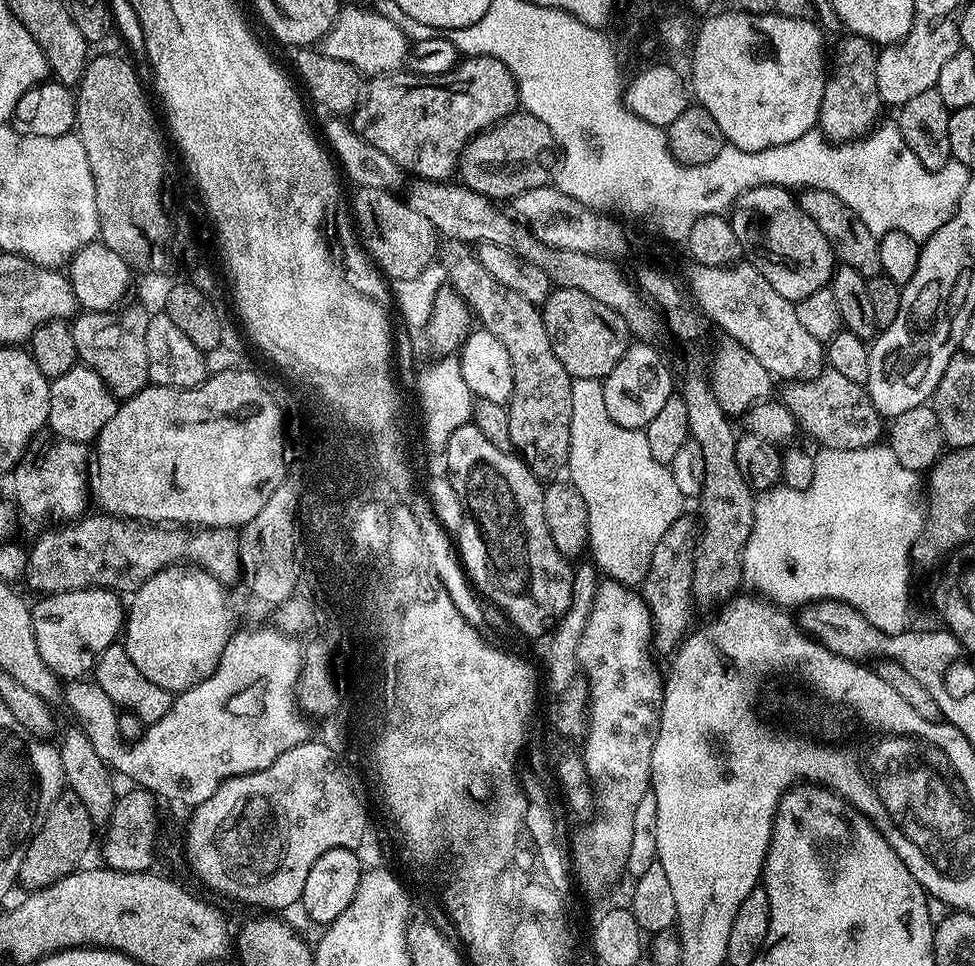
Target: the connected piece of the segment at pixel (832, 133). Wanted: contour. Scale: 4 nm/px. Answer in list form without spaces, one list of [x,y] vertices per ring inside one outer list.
[[[848,34],[845,37],[837,42],[836,53],[830,56],[818,121],[819,131],[832,142],[861,139],[869,135],[881,119],[882,101],[876,77],[877,45],[862,36]]]

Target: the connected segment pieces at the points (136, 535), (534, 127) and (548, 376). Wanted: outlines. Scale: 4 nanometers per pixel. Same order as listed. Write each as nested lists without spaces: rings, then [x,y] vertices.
[[[93,514],[85,515],[83,518],[75,521],[65,523],[57,532],[44,532],[36,540],[36,545],[31,545],[28,553],[28,575],[26,577],[26,584],[32,588],[37,588],[40,594],[51,594],[54,592],[74,592],[78,588],[106,588],[117,594],[135,593],[136,589],[142,587],[147,580],[154,574],[158,574],[164,568],[170,568],[177,563],[178,558],[184,562],[191,562],[193,565],[209,572],[215,580],[225,586],[231,586],[236,579],[241,579],[242,576],[242,557],[240,555],[241,537],[237,535],[233,529],[228,527],[201,527],[201,526],[161,526],[151,522],[142,520],[130,520],[123,516],[113,516],[111,514],[99,514],[100,516],[92,516]]]
[[[523,110],[475,136],[464,148],[458,165],[459,179],[478,194],[497,202],[511,201],[526,190],[543,188],[553,179],[558,145],[550,126]]]
[[[452,242],[447,245],[448,249],[443,249],[442,260],[444,256],[444,264],[448,267],[448,281],[451,287],[463,297],[474,311],[474,316],[477,321],[482,323],[483,331],[494,334],[494,338],[498,338],[498,342],[502,342],[502,346],[506,346],[506,350],[510,354],[510,362],[512,363],[512,373],[514,374],[514,390],[512,396],[506,401],[506,407],[509,418],[510,442],[513,449],[522,457],[530,471],[537,478],[545,478],[544,476],[552,476],[556,471],[563,469],[568,462],[568,451],[570,450],[570,390],[572,389],[572,375],[566,370],[566,366],[562,366],[562,362],[558,362],[558,358],[554,358],[554,350],[550,346],[550,334],[546,334],[546,326],[544,325],[544,313],[535,304],[531,304],[526,298],[522,298],[522,294],[514,294],[514,290],[510,290],[506,286],[502,286],[494,278],[490,278],[490,274],[482,267],[482,262],[478,262],[476,256],[470,251],[469,245],[463,242]]]

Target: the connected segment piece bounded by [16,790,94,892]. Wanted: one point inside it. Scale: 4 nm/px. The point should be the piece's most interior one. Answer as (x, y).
(58, 848)

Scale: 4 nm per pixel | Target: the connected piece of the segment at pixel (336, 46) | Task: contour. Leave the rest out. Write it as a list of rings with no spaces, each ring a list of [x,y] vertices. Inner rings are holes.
[[[341,7],[337,11],[335,22],[324,36],[322,51],[330,58],[338,58],[338,62],[354,66],[356,71],[365,77],[375,78],[401,71],[405,67],[410,41],[402,34],[402,30],[398,30],[398,26],[394,26],[394,22],[390,22],[379,10],[363,12],[360,8]]]

